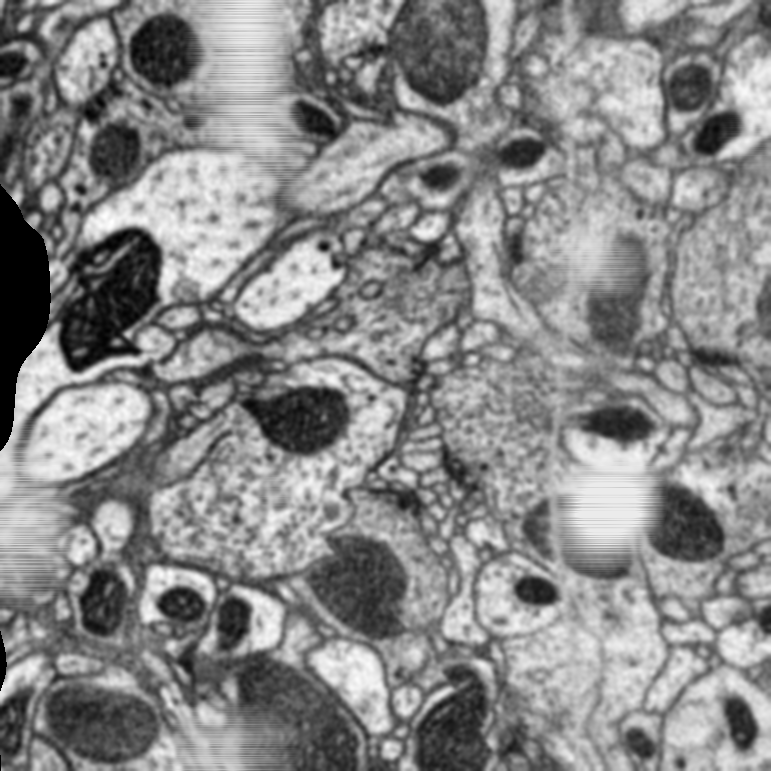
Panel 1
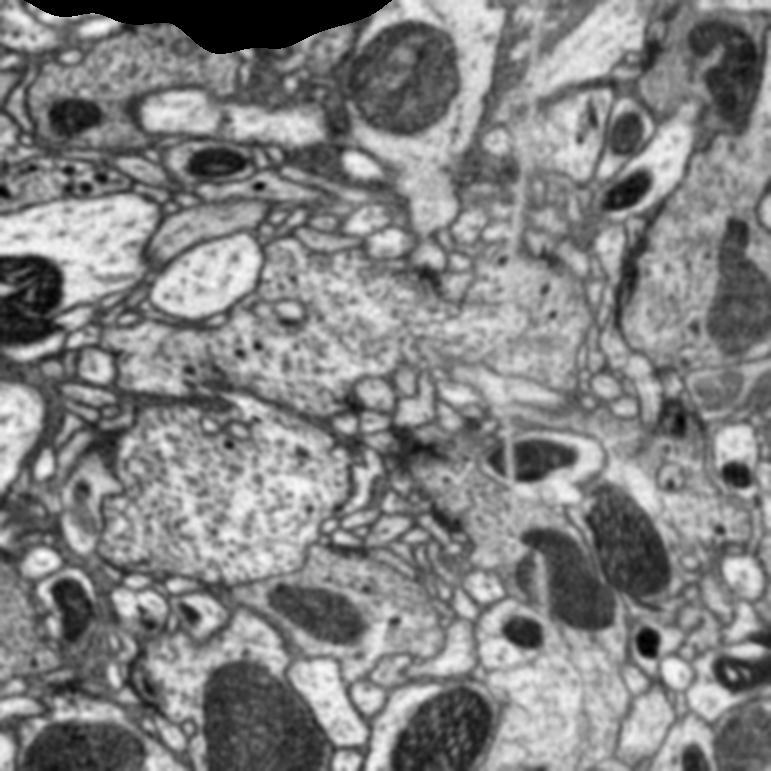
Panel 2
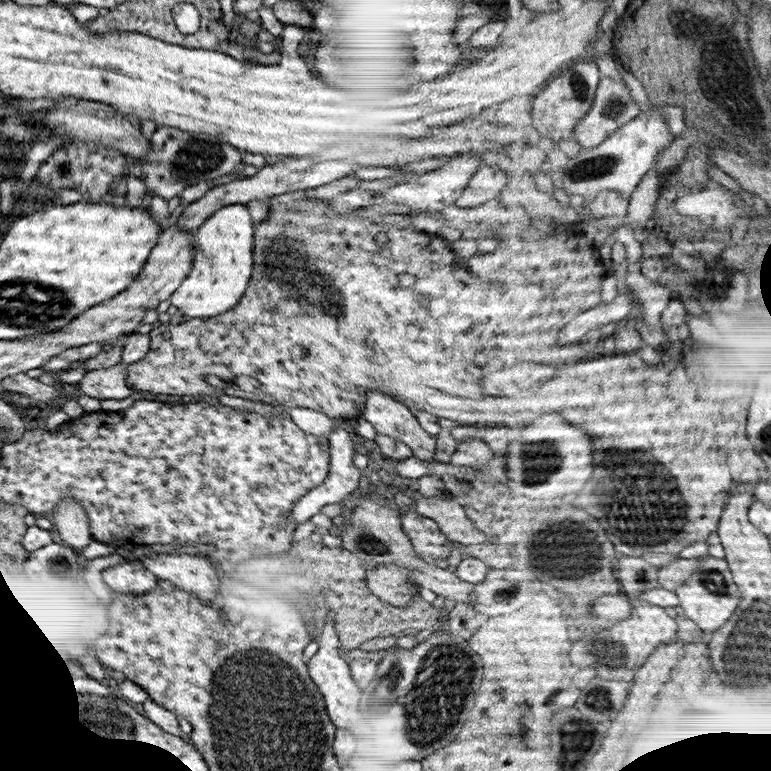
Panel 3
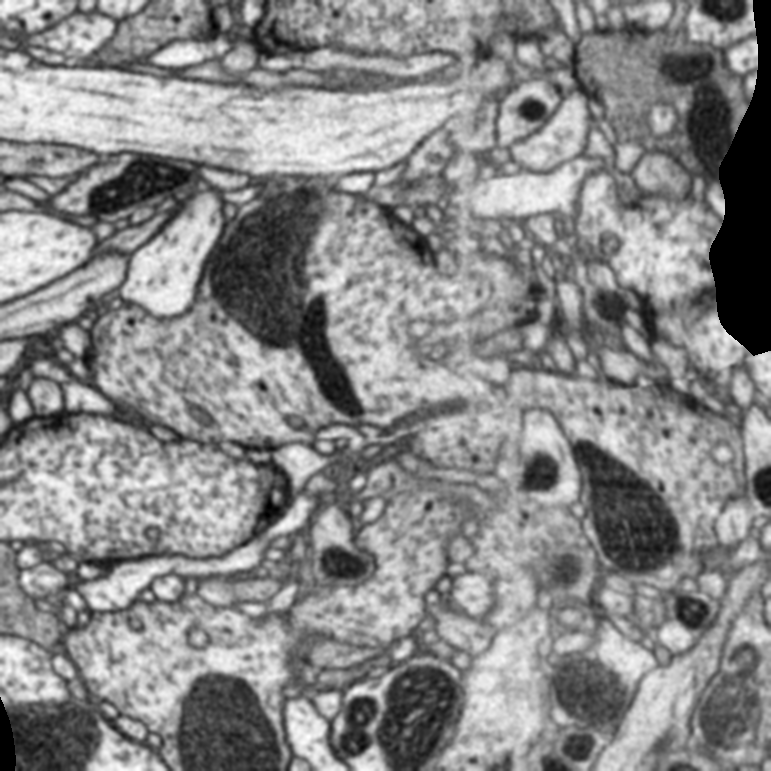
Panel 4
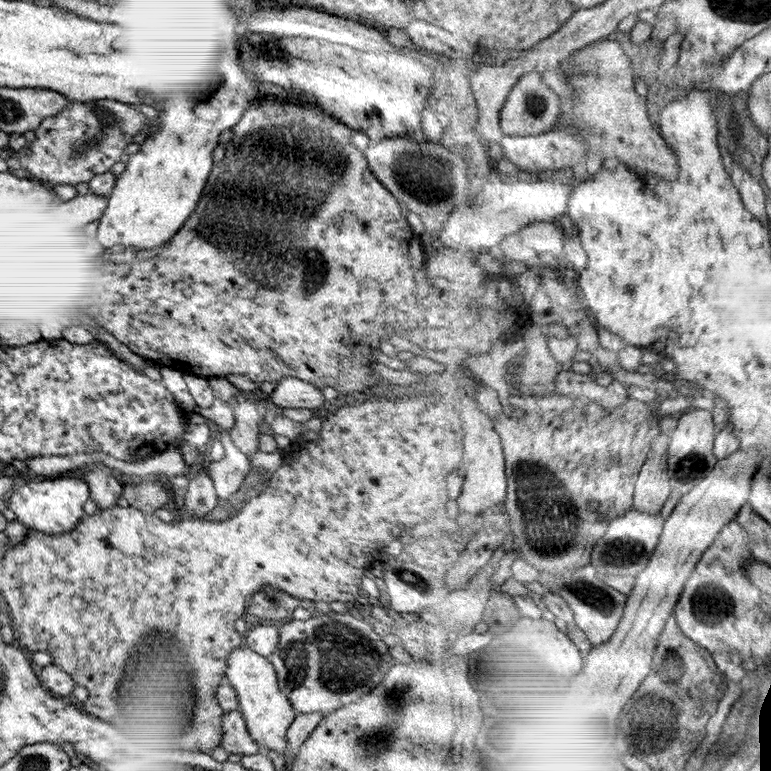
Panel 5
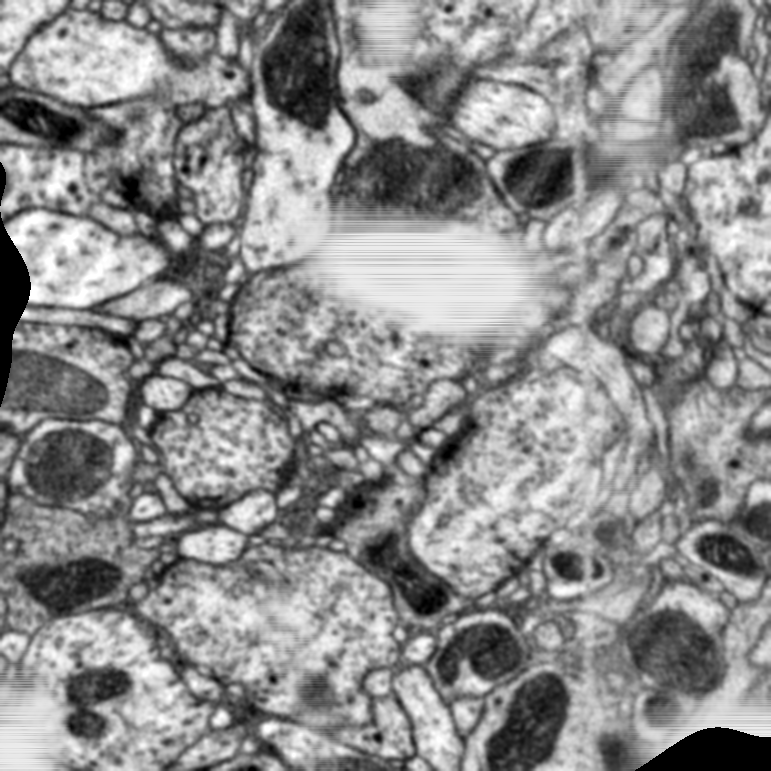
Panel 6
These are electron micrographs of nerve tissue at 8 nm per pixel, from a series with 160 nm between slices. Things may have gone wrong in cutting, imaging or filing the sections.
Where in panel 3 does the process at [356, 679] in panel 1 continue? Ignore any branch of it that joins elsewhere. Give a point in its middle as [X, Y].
[342, 699]

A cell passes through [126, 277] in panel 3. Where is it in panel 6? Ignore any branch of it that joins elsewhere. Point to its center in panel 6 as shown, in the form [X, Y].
[39, 260]

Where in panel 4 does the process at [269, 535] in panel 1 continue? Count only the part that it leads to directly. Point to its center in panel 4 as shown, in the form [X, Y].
[89, 485]

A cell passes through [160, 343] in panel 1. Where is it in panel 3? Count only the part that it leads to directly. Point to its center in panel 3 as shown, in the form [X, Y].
[104, 384]

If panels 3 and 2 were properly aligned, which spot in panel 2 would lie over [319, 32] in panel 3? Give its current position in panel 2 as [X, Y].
[361, 44]

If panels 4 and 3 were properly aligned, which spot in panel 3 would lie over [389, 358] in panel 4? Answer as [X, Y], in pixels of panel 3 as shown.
[432, 360]

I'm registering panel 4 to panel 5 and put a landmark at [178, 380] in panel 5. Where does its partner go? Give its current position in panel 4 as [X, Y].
[243, 458]

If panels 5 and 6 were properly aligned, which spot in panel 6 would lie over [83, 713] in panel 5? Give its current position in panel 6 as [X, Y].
[244, 710]

